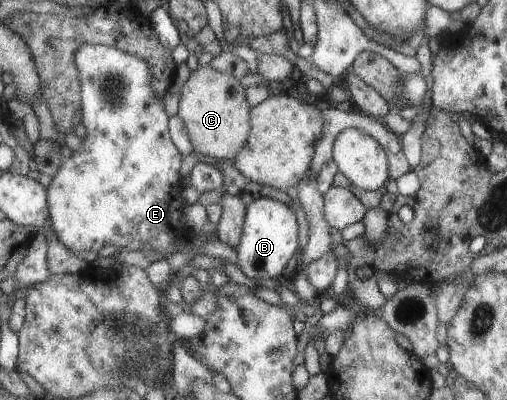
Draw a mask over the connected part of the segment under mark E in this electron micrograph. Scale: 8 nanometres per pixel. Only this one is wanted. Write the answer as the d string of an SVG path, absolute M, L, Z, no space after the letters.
M84 44L77 51L76 61L79 76L81 79L81 94L83 104L83 125L86 127L86 135L82 139L82 145L73 151L73 154L67 158L62 164L58 173L52 178L48 187L50 219L53 229L56 231L59 240L65 243L72 251L83 255L83 251L94 251L102 249L104 245L113 245L114 247L125 247L130 250L140 250L149 254L153 249L164 253L164 259L172 253L176 253L179 244L184 241L191 240L192 229L188 229L183 218L185 217L185 209L187 203L182 198L182 159L183 153L174 143L172 134L170 133L170 115L164 110L164 101L157 96L153 82L155 75L149 66L149 63L139 55L131 54L126 50L119 50L117 47L106 44Z

